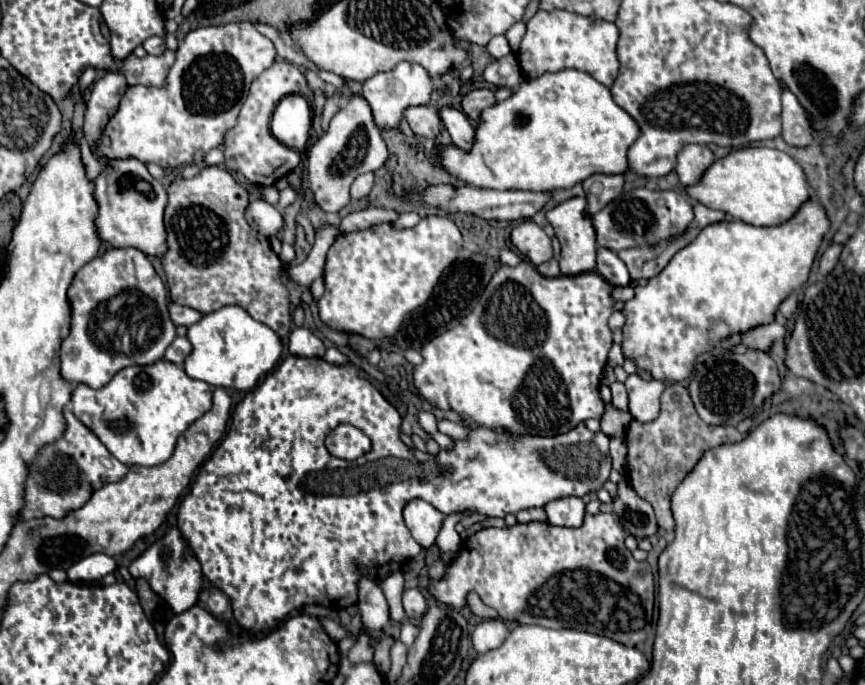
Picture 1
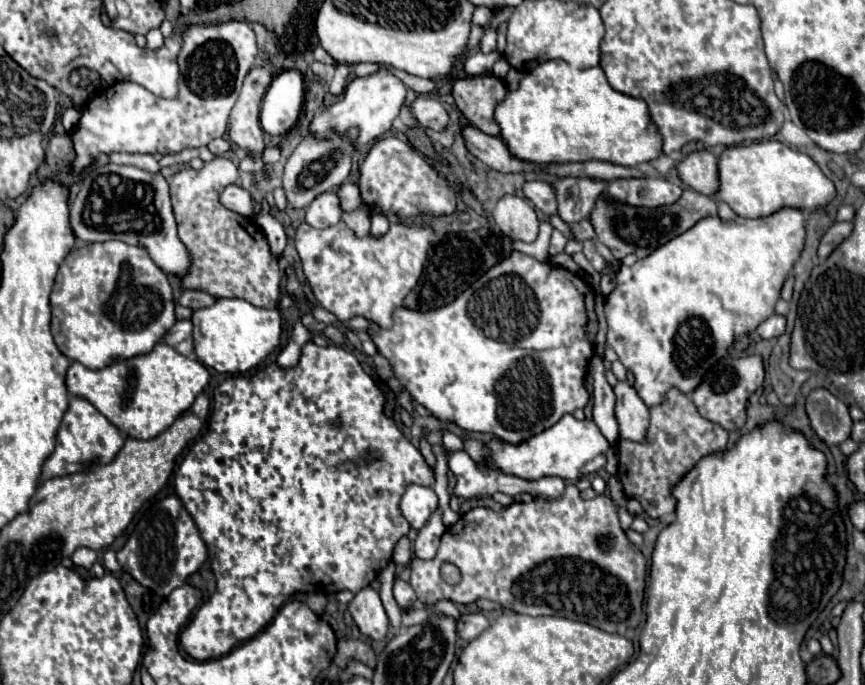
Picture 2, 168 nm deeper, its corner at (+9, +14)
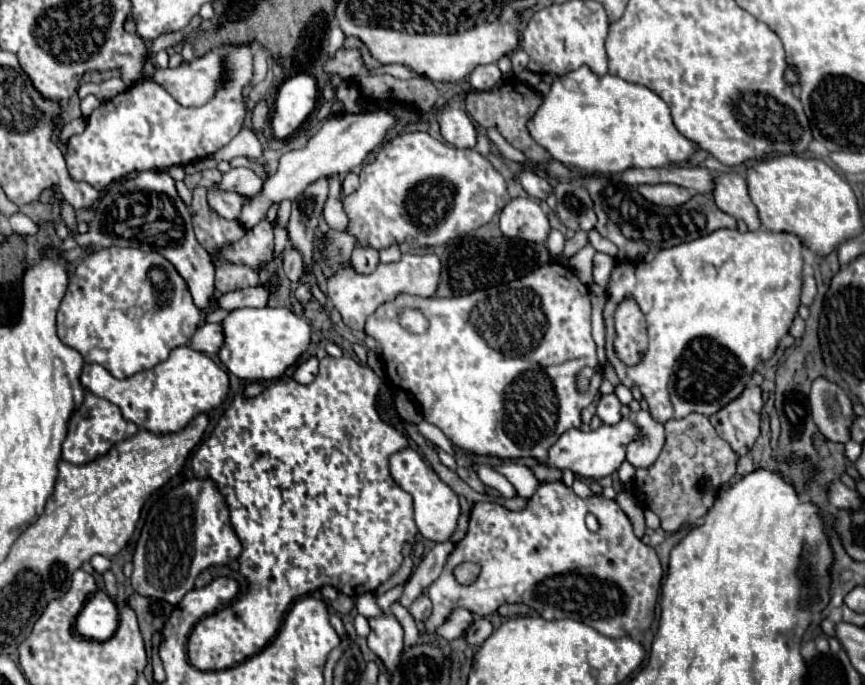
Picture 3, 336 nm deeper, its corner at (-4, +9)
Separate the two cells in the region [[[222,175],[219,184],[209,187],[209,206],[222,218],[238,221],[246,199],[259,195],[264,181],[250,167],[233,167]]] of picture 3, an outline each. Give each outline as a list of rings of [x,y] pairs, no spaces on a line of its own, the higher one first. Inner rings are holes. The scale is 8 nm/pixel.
[[[233,167],[222,175],[221,182],[215,184],[216,190],[235,191],[250,198],[259,195],[263,189],[264,181],[250,167]]]
[[[213,185],[209,187],[209,206],[228,221],[238,221],[246,199],[247,197],[235,191],[216,190]]]

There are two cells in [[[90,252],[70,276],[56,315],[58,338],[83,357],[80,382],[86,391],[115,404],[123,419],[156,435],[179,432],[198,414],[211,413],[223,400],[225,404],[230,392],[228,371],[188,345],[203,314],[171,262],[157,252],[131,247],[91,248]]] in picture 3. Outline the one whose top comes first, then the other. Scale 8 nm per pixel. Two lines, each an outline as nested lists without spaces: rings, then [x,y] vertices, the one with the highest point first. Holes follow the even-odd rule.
[[[110,246],[110,248],[91,248],[87,253],[90,252],[91,254],[89,254],[87,258],[81,258],[79,265],[75,268],[75,272],[70,276],[65,297],[62,299],[61,305],[59,305],[58,308],[56,328],[58,338],[63,344],[77,350],[83,357],[84,363],[101,364],[114,378],[120,379],[129,378],[129,376],[133,376],[133,374],[137,374],[137,372],[151,369],[153,366],[156,366],[158,362],[165,361],[173,349],[188,345],[198,325],[203,322],[203,314],[202,310],[196,306],[192,296],[190,296],[187,283],[179,276],[177,270],[174,270],[174,266],[172,266],[169,260],[166,260],[161,254],[157,254],[157,252],[143,252],[143,250],[131,247]]]
[[[183,345],[173,349],[165,361],[129,378],[114,378],[101,364],[84,363],[80,382],[88,393],[118,406],[126,421],[152,434],[165,435],[183,430],[198,414],[211,413],[223,400],[225,404],[230,392],[227,373],[210,356]]]

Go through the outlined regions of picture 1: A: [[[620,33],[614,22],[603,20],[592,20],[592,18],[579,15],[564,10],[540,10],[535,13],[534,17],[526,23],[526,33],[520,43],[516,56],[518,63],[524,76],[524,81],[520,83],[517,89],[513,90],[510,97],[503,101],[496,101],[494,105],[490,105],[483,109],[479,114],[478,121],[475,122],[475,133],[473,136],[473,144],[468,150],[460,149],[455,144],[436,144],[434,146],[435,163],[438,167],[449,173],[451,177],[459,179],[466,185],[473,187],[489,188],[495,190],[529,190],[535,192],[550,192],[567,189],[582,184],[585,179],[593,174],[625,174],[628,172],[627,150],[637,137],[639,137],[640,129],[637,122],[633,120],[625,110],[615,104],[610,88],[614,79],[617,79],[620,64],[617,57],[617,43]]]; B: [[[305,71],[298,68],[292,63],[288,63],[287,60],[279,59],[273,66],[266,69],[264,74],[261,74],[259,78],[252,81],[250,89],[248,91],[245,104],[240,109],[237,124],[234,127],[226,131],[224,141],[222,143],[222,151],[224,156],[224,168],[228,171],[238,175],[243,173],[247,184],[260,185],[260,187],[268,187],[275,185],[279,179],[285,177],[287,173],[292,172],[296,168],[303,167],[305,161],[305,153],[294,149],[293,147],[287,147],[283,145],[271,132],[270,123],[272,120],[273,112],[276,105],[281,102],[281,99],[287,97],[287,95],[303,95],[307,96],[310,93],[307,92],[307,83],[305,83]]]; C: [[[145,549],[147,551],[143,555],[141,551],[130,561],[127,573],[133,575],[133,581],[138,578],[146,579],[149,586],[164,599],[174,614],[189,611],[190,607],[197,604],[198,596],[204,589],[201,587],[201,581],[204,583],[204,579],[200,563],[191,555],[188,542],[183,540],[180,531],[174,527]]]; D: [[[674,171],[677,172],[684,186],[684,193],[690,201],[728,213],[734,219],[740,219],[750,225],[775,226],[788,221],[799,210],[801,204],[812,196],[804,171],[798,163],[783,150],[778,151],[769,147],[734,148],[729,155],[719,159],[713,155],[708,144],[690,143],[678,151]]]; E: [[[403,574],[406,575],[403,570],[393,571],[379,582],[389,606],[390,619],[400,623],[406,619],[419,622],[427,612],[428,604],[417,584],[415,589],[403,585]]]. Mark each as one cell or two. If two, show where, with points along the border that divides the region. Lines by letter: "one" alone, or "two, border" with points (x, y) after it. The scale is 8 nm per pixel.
A: two, border (524, 78), (535, 78), (543, 72), (562, 68), (576, 68), (585, 70), (609, 88)
B: one
C: one
D: two, border (715, 157), (713, 162), (693, 184), (686, 184), (684, 186)
E: two, border (405, 586), (401, 595), (401, 603), (407, 618)

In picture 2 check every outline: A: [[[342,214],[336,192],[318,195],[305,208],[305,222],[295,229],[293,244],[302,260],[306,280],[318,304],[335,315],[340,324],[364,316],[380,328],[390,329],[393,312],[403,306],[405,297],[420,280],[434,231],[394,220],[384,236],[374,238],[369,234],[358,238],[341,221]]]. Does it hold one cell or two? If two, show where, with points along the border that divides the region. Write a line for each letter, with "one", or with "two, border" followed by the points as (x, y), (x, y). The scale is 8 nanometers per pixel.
A: two, border (340, 221), (324, 227), (315, 227), (304, 222)

